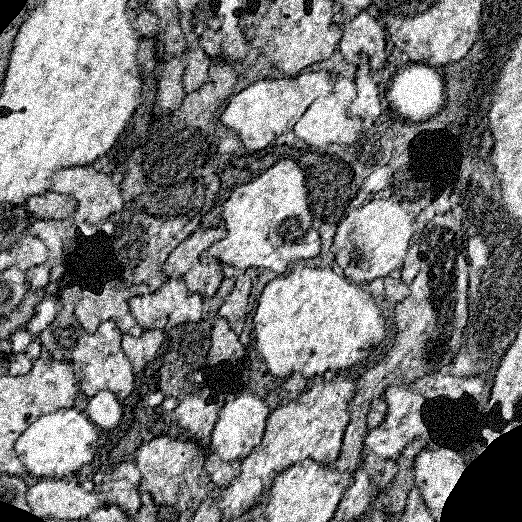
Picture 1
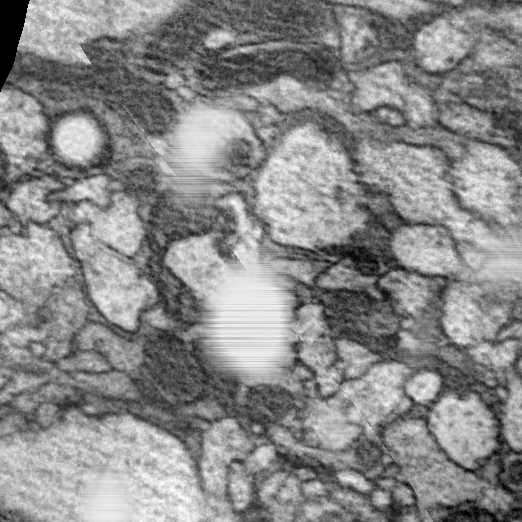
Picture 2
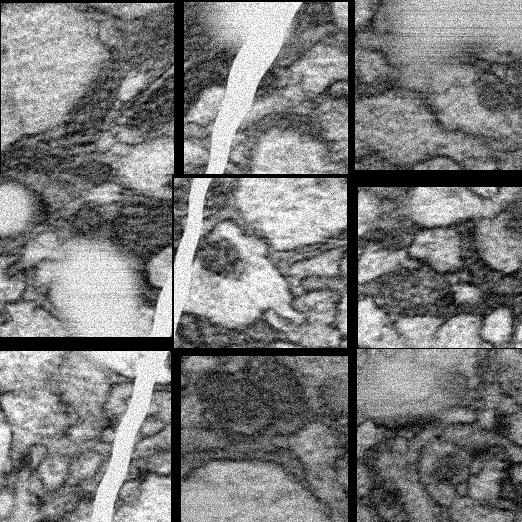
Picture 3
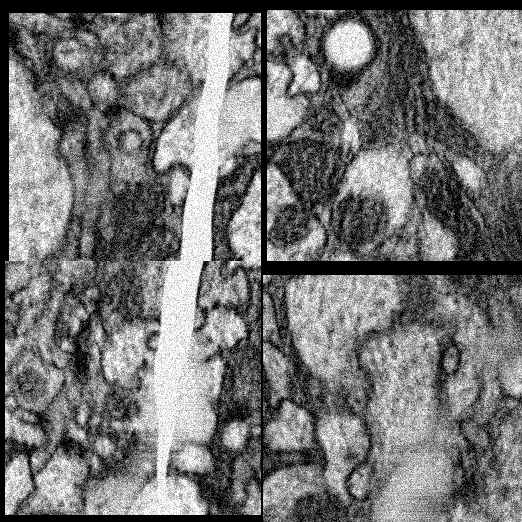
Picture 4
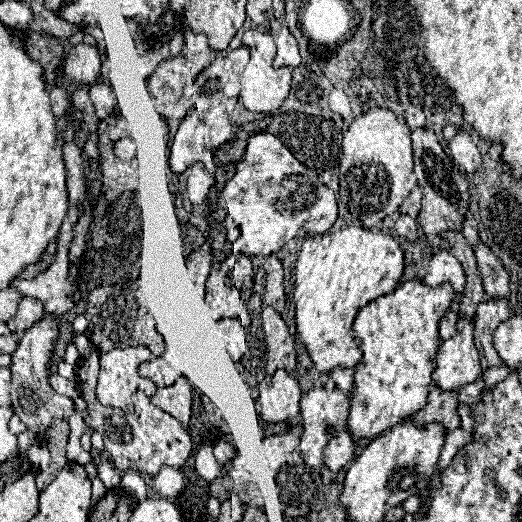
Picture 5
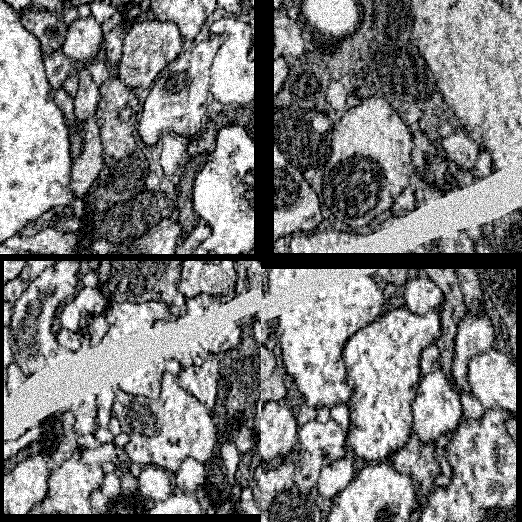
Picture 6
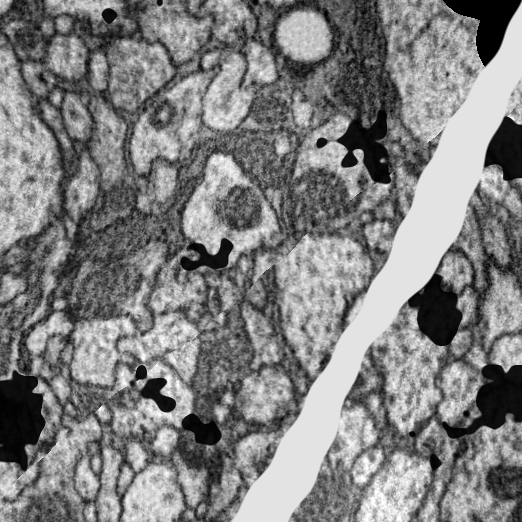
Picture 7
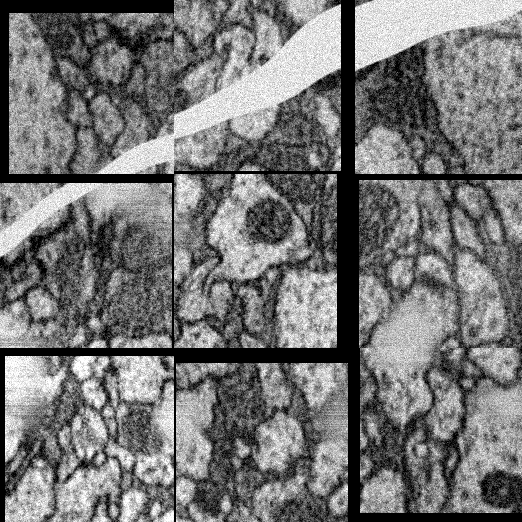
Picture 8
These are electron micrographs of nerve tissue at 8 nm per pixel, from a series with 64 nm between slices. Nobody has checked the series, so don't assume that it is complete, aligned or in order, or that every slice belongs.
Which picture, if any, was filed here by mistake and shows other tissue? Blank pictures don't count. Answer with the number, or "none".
none

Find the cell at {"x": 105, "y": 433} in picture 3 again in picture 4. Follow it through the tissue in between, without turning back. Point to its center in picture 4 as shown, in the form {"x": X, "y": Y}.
{"x": 97, "y": 124}

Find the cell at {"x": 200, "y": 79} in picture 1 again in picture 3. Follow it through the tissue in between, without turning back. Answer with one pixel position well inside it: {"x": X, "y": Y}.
{"x": 148, "y": 427}

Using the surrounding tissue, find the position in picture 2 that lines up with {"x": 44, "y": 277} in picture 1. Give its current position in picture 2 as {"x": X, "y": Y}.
{"x": 313, "y": 484}

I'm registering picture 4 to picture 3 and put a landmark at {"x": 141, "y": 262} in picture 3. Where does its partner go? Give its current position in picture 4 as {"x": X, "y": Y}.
{"x": 277, "y": 163}

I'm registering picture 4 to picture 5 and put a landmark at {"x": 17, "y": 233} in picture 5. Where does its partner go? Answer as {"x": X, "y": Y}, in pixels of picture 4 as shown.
{"x": 26, "y": 225}

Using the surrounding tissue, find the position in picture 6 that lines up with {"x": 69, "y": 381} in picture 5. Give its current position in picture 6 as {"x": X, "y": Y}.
{"x": 73, "y": 333}

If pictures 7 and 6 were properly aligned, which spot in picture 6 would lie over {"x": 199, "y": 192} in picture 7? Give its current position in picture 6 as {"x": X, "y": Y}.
{"x": 213, "y": 166}

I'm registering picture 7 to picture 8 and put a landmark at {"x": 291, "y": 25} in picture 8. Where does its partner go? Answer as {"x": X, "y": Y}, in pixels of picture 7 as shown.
{"x": 288, "y": 56}

